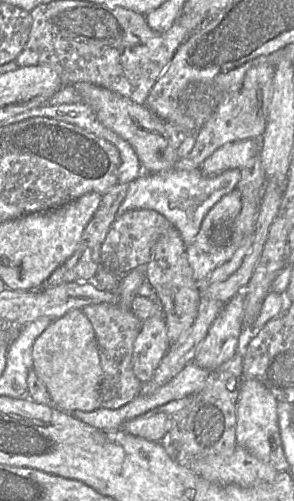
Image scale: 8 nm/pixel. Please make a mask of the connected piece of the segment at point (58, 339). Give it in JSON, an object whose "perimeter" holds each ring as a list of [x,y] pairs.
{"perimeter":[[[75,309],[54,319],[37,337],[32,346],[32,369],[46,387],[52,404],[65,412],[93,411],[100,407],[102,369],[98,345],[92,324],[82,310]]]}

